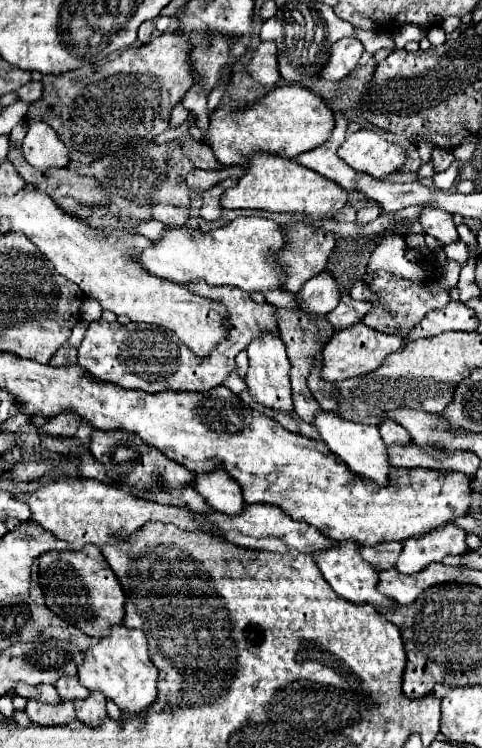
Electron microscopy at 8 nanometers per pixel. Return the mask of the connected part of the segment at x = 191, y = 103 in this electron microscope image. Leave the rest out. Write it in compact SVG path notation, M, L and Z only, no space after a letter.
M198 84L189 89L181 101L186 109L196 114L196 125L203 130L204 143L207 143L206 130L209 126L207 100L208 96L202 91L202 85Z

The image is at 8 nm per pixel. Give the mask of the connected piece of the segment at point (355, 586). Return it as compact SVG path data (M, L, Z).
M340 543L338 547L330 549L330 551L318 551L314 553L316 563L324 575L324 579L328 581L328 585L346 601L352 601L356 605L374 605L374 607L396 607L398 603L392 597L382 595L376 585L378 585L378 571L374 571L374 567L366 565L366 561L358 555L358 545L356 543Z

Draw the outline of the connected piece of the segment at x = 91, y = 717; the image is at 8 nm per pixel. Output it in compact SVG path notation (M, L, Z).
M92 693L88 699L74 703L74 709L76 709L78 719L88 727L100 727L108 719L104 695L94 695Z

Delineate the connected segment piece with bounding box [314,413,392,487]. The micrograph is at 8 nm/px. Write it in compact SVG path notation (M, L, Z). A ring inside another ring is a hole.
M320 413L314 421L314 427L318 429L320 437L324 439L324 443L330 447L332 453L336 453L348 467L350 471L354 471L356 475L368 477L374 483L378 483L380 487L386 487L390 481L390 471L392 465L388 461L388 451L386 451L386 443L380 437L378 425L364 425L364 423L354 423L348 419L342 419L338 415L328 415L328 413Z

